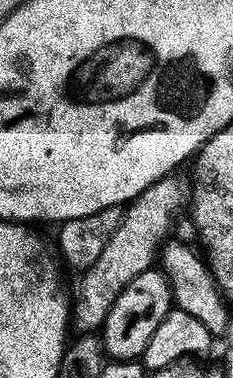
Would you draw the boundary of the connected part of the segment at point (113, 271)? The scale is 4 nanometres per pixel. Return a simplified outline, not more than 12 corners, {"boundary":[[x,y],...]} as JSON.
{"boundary":[[179,174],[122,209],[82,273],[73,324],[95,334],[117,294],[156,263],[171,216],[189,204]]}

